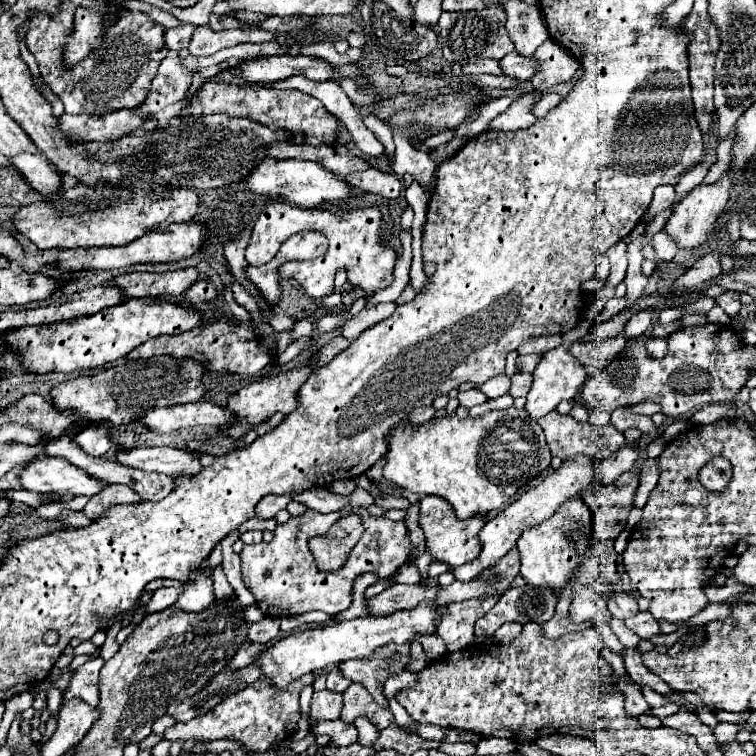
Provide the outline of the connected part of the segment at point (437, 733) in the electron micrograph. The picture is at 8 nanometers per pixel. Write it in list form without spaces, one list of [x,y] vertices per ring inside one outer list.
[[[420,725],[418,735],[424,739],[442,739],[444,737],[444,729],[436,727],[436,725]]]

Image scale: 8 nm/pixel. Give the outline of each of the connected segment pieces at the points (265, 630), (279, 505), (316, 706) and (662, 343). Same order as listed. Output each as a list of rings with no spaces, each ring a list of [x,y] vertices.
[[[266,615],[264,619],[260,619],[260,621],[250,625],[248,637],[254,643],[270,643],[278,635],[278,631],[280,631],[280,617]]]
[[[266,495],[256,505],[256,517],[258,519],[272,519],[280,509],[286,509],[286,505],[292,501],[290,495]]]
[[[328,689],[314,691],[312,705],[310,705],[310,719],[312,721],[338,719],[342,705],[344,705],[342,693],[334,693],[334,691],[328,691]]]
[[[648,337],[646,339],[646,349],[652,357],[664,357],[668,353],[668,341],[664,337]]]

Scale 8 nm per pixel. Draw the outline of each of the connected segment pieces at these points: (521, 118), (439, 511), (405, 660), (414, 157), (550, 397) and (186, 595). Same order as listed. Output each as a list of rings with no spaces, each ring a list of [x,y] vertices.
[[[530,91],[530,93],[522,95],[504,113],[494,117],[488,123],[486,131],[520,131],[520,129],[532,127],[536,123],[536,117],[534,117],[532,109],[534,109],[534,105],[540,97],[542,97],[540,91]]]
[[[424,497],[420,501],[420,527],[426,537],[426,553],[430,553],[432,561],[442,561],[450,567],[458,567],[470,563],[480,553],[478,531],[484,525],[484,517],[470,517],[470,521],[458,521],[454,517],[454,509],[446,505],[440,497]]]
[[[392,643],[376,649],[368,657],[340,663],[340,671],[350,681],[364,685],[380,707],[388,707],[388,701],[384,701],[384,695],[380,695],[382,687],[390,675],[402,673],[408,663],[410,663],[410,643],[400,645]]]
[[[394,129],[394,143],[396,143],[396,151],[392,161],[392,171],[398,177],[402,177],[404,173],[412,173],[420,185],[428,185],[432,181],[432,173],[436,167],[430,155],[412,147],[412,143],[408,141],[406,133],[402,133],[402,129]]]
[[[564,337],[562,345],[544,353],[544,357],[540,359],[540,363],[534,371],[532,389],[528,391],[526,405],[524,405],[524,409],[528,411],[528,417],[536,421],[536,419],[544,417],[546,413],[554,411],[560,401],[564,401],[564,399],[570,401],[578,393],[578,389],[584,385],[584,381],[586,381],[586,369],[574,359],[574,355],[570,355],[570,341]]]
[[[202,561],[196,569],[190,569],[190,575],[184,583],[184,591],[178,595],[174,607],[188,613],[202,613],[214,603],[214,581],[212,569]]]

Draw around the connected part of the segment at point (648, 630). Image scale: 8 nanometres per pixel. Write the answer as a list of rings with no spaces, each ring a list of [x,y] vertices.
[[[648,611],[626,619],[626,627],[632,629],[642,639],[652,639],[654,635],[660,635],[660,625],[658,625],[658,621],[654,621],[654,617]]]

